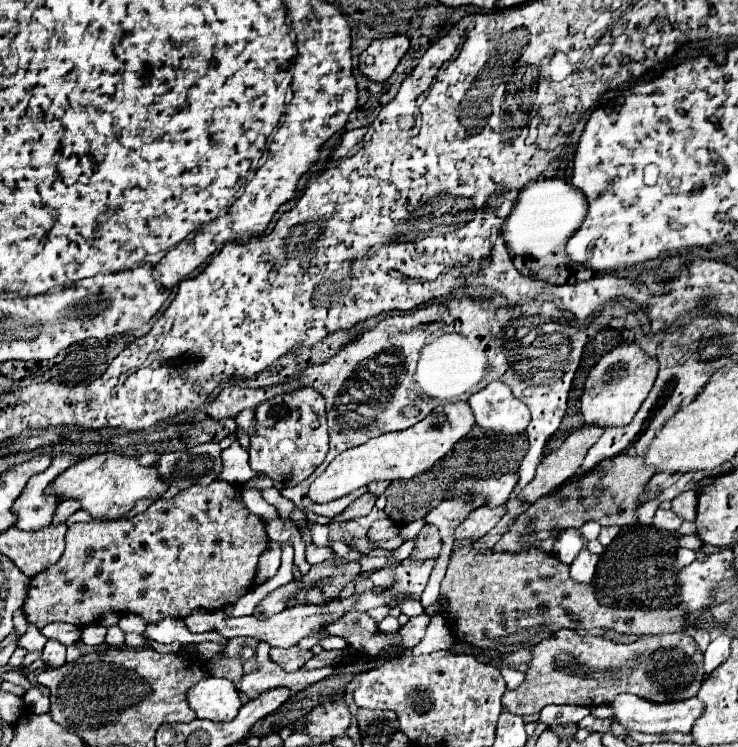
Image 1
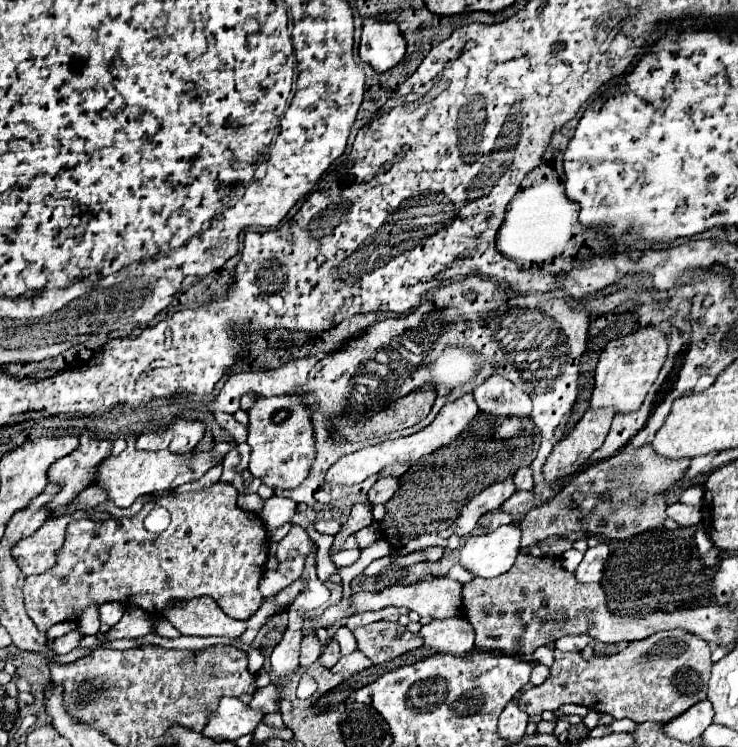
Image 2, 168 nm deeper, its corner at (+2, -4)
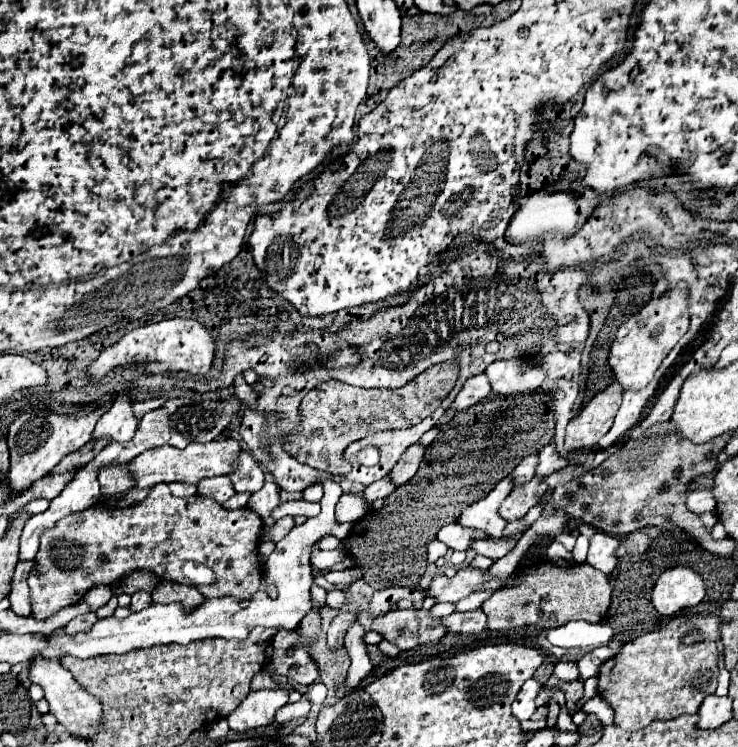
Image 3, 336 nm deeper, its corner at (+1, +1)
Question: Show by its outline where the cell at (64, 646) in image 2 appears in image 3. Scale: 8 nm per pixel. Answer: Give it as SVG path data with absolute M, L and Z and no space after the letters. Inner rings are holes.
M84 613L84 615L74 617L74 619L64 627L64 631L66 631L66 635L86 633L86 631L96 623L96 621L98 621L98 619L96 619L96 615L94 615L94 613Z

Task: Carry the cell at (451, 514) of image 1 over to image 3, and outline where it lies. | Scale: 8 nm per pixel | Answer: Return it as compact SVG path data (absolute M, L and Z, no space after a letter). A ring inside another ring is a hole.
M536 455L524 457L514 469L512 469L512 483L514 485L524 485L534 477L534 465L536 465Z

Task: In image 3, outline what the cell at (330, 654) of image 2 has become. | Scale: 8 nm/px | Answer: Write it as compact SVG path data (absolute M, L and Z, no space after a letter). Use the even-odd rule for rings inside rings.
M340 613L338 617L332 619L332 623L330 623L330 627L328 627L328 647L330 647L332 651L336 651L336 649L342 645L344 633L346 633L348 625L350 625L354 619L356 619L356 613Z

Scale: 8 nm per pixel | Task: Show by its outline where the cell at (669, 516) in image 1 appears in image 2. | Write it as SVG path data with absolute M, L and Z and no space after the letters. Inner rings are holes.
M671 504L667 508L671 520L679 522L681 526L695 526L701 522L701 506L685 506L685 504Z

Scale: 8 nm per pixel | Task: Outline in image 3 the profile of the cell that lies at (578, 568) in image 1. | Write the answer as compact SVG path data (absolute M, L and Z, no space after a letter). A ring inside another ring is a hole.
M602 531L594 533L594 537L590 539L590 551L586 563L608 575L616 567L616 557L614 557L616 547L618 547L618 537Z

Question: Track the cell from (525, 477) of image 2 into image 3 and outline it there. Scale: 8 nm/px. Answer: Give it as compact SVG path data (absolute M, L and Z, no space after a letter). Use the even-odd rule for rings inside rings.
M550 443L550 445L542 447L542 451L538 453L536 475L538 477L548 477L548 475L552 475L554 471L558 471L558 469L562 469L566 465L568 465L568 461L562 459L562 457L558 457L558 453L554 449L554 443Z

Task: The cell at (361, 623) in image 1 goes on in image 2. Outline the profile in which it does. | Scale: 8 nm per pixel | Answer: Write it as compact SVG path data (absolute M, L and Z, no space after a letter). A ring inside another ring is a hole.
M373 622L353 630L359 650L373 660L373 664L383 664L409 650L423 646L421 634L413 634L399 622Z

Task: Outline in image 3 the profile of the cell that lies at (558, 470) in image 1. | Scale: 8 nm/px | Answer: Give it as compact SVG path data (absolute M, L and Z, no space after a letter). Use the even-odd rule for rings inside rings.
M612 383L604 391L596 393L588 401L588 405L568 423L564 447L568 451L594 447L612 427L620 401L622 401L622 387L618 387L618 383Z

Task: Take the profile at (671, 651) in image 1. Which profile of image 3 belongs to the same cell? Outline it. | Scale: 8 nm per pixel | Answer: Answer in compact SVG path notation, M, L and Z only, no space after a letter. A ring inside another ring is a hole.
M674 617L666 627L640 635L626 643L622 653L604 661L598 673L598 695L614 709L614 723L626 731L646 727L654 719L676 719L684 713L696 713L706 695L716 691L718 683L718 619L716 617Z

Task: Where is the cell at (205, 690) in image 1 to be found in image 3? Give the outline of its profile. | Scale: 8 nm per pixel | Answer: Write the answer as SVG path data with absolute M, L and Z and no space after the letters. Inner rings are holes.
M254 691L236 707L234 713L226 717L230 729L234 731L250 731L256 727L266 727L272 723L274 713L288 703L288 691Z

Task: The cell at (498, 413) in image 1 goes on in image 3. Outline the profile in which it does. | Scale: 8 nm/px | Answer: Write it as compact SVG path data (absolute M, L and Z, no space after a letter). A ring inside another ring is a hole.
M528 355L510 361L494 361L484 373L496 395L536 391L544 381L544 371L536 361L530 361Z

